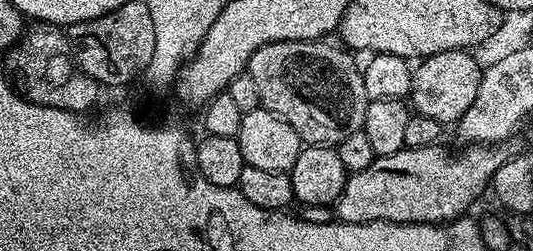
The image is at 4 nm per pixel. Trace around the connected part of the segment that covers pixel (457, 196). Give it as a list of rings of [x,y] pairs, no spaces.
[[[433,145],[431,147],[405,147],[403,151],[394,153],[393,155],[381,155],[374,160],[371,166],[362,171],[353,171],[349,174],[348,183],[344,186],[344,191],[341,193],[339,199],[334,204],[334,215],[339,222],[342,223],[435,223],[443,225],[452,222],[454,219],[461,218],[465,214],[464,211],[476,198],[479,197],[483,191],[491,184],[494,173],[498,173],[498,169],[505,161],[505,152],[500,152],[501,148],[496,145],[468,145],[451,159],[444,151],[439,151],[439,146]]]

